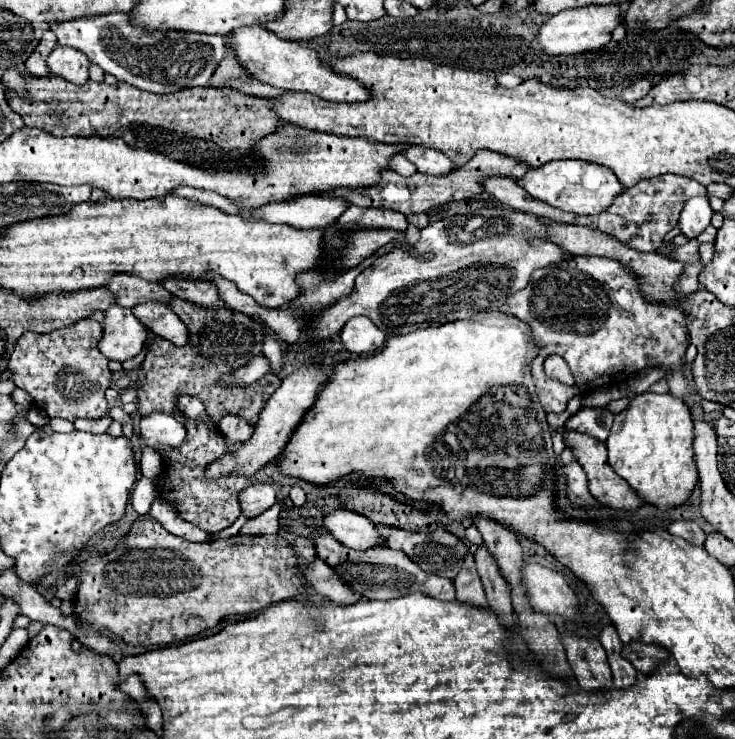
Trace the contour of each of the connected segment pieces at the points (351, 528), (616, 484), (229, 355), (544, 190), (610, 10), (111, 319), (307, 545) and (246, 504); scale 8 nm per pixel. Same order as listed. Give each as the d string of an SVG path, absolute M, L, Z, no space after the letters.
M335 510L331 516L321 518L319 522L317 520L311 522L317 526L325 526L335 540L353 550L369 550L385 546L385 540L379 534L377 526L369 518L353 510Z
M567 430L567 432L563 432L563 442L565 442L567 448L573 450L575 460L581 464L581 468L583 468L585 474L587 474L589 492L591 492L599 502L605 502L607 506L611 506L611 508L615 508L615 510L637 510L637 508L643 504L641 498L629 488L629 484L623 482L621 476L617 476L617 474L613 472L613 468L609 466L607 456L605 456L605 454L607 454L607 448L605 448L605 444L603 444L601 440L597 440L597 438L593 438L593 436L587 436L587 434L581 434L581 432Z
M173 298L173 312L179 318L185 318L189 328L189 344L175 348L163 338L155 338L143 366L139 368L139 414L149 416L151 412L173 414L173 398L189 394L203 400L207 414L217 424L225 414L235 414L245 418L249 424L257 424L261 410L265 408L271 394L279 388L281 378L275 374L265 374L259 382L247 388L223 388L219 384L221 374L229 374L245 366L253 356L261 356L261 346L265 338L265 328L259 320L253 320L235 310L221 308L219 312L207 312L205 308L187 304L185 300Z
M557 160L547 162L539 168L531 168L523 180L517 180L521 188L525 188L535 200L547 202L559 210L567 210L573 214L599 214L607 210L613 200L623 192L623 184L617 176L607 170L605 166L597 166L593 162L579 162L579 160Z
M615 4L609 6L585 6L585 8L575 8L567 10L561 14L555 14L547 20L545 26L539 28L537 42L541 44L543 52L547 54L579 54L579 52L589 52L589 50L599 50L611 40L613 30L621 24L621 8Z
M113 304L105 312L105 328L103 338L99 342L99 350L109 360L125 362L135 358L147 342L147 328L135 320L129 308Z
M297 538L297 542L293 544L297 556L305 558L307 562L315 560L317 558L317 552L315 552L315 542L311 538Z
M255 482L239 494L239 504L243 515L255 518L275 504L275 490L265 482Z

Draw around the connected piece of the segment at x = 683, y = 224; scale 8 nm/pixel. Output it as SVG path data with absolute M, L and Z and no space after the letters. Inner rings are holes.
M701 196L691 198L685 204L685 208L681 212L681 218L679 218L681 234L687 240L697 238L711 224L711 216L713 216L713 210L711 210L707 198L701 198Z

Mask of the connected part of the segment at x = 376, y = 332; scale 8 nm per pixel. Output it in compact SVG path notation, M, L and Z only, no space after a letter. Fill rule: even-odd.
M367 316L351 318L343 326L339 338L351 354L373 354L385 346L385 332L367 320Z

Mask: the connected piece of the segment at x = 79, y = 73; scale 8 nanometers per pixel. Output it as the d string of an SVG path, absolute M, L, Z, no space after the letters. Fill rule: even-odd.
M57 46L49 58L47 64L55 76L61 76L73 84L85 84L89 80L89 66L91 60L83 56L83 52L69 48L69 46Z

